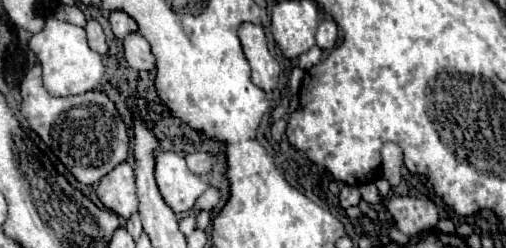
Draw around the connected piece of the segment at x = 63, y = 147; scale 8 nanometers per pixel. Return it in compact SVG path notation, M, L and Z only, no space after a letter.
M33 66L21 84L21 114L29 126L41 136L41 140L57 154L57 158L73 172L81 184L93 184L101 180L109 170L127 160L129 136L127 128L115 110L113 102L99 90L91 90L75 100L75 112L71 100L51 96L41 82L41 68Z

